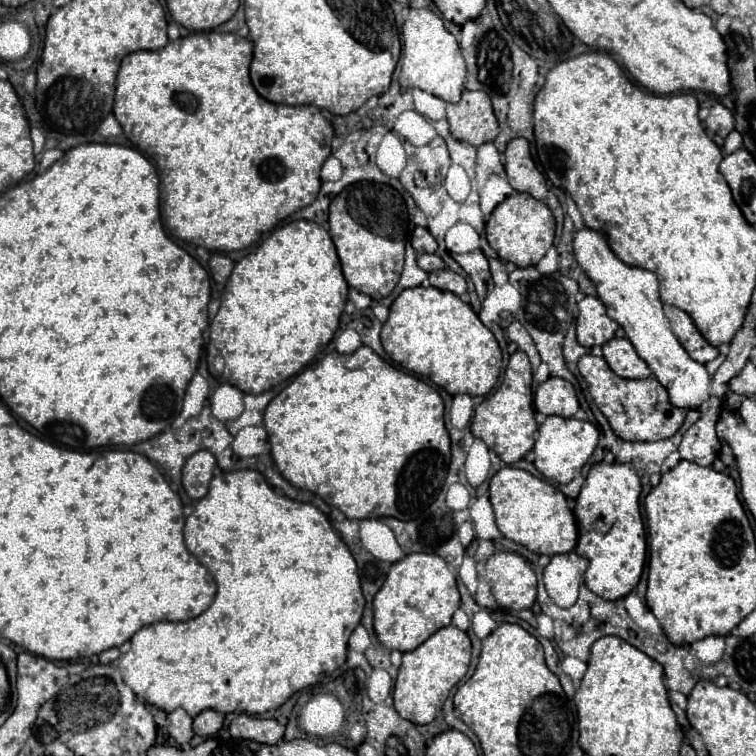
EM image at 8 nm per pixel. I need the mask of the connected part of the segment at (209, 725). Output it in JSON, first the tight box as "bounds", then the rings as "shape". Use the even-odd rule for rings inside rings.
{"bounds":[194,709,224,737],"shape":[[[206,709],[206,711],[202,711],[200,715],[194,717],[194,733],[210,737],[222,727],[222,723],[224,723],[224,715],[222,713],[218,713],[214,709]]]}

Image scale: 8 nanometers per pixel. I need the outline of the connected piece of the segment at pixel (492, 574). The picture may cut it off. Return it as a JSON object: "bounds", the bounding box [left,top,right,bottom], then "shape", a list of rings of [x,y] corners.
{"bounds":[486,551,536,611],"shape":[[[510,551],[494,553],[486,563],[486,575],[500,607],[518,611],[528,609],[536,601],[536,575],[528,561]]]}

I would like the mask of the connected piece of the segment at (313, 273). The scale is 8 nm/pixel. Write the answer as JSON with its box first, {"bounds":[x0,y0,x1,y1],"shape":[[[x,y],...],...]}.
{"bounds":[208,219,348,393],"shape":[[[308,219],[286,223],[268,235],[256,251],[236,263],[221,296],[220,308],[209,324],[208,362],[215,371],[214,359],[224,357],[226,369],[220,373],[224,381],[244,393],[262,393],[302,371],[318,349],[334,337],[346,301],[348,283],[342,277],[340,261],[328,231]]]}

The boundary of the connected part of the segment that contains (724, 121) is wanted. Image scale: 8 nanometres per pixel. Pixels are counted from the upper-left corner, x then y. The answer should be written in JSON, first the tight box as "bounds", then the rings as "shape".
{"bounds":[704,103,734,137],"shape":[[[720,103],[712,105],[710,115],[708,115],[708,119],[704,123],[706,123],[706,129],[712,135],[726,137],[730,131],[734,131],[734,117],[732,117],[732,113],[724,105],[720,105]]]}

